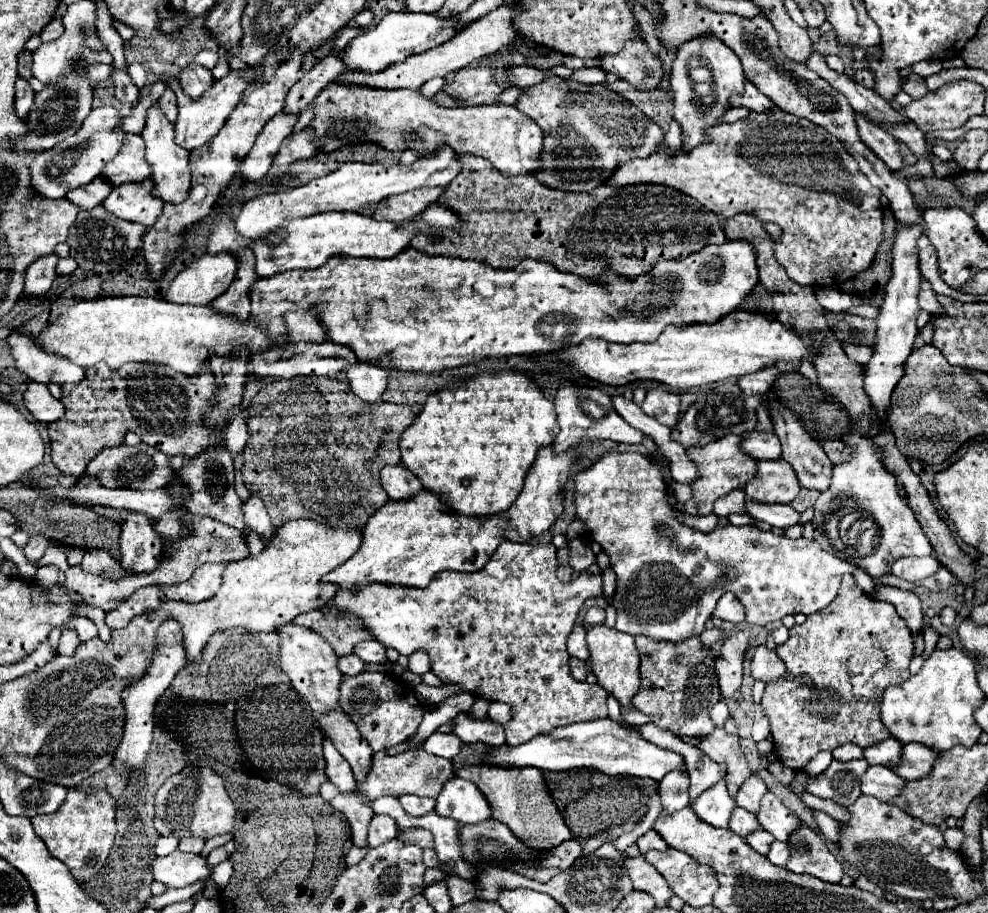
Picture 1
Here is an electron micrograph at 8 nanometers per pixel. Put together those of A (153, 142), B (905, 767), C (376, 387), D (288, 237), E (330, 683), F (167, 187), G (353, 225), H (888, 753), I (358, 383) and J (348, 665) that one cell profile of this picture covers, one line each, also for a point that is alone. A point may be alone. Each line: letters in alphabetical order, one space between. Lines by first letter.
A F
B
C I
D G
E
H
J

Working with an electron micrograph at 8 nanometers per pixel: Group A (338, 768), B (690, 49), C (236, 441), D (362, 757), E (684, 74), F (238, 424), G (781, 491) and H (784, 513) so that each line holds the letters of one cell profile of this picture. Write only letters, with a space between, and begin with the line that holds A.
A
B E
C F
D
G
H

